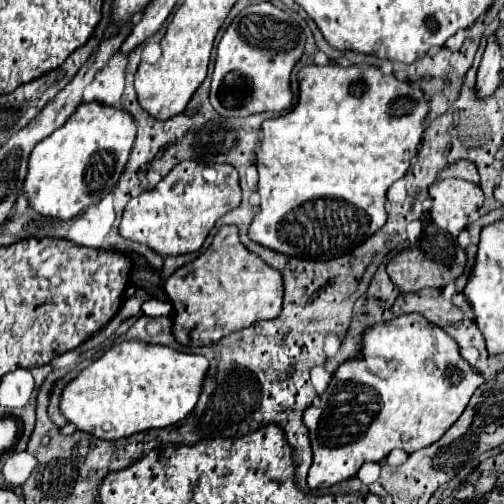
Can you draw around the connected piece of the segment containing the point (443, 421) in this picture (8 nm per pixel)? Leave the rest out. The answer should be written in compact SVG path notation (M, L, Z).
M418 312L368 326L362 336L360 356L340 364L332 374L326 392L316 396L302 414L314 452L314 462L308 472L308 486L316 490L352 478L362 464L382 462L394 448L402 448L410 454L434 444L434 440L438 440L438 436L442 436L442 432L458 420L470 396L482 382L482 376L474 372L460 356L460 346L456 340Z

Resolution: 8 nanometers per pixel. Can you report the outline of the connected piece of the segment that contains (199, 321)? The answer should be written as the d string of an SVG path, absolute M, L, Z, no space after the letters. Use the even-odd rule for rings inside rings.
M222 226L210 248L192 262L180 266L164 284L172 302L172 334L182 346L216 344L234 330L258 320L272 320L282 310L282 276L260 256L242 248L236 226Z

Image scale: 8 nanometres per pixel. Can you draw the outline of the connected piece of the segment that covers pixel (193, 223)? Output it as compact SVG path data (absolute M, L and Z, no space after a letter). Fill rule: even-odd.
M180 162L176 164L166 178L162 178L152 190L132 198L122 214L122 222L118 226L118 232L122 238L144 244L148 248L152 248L154 252L158 252L160 256L178 256L178 254L186 254L186 252L196 252L208 232L212 230L212 226L216 224L216 220L220 216L224 216L226 212L234 210L242 200L242 192L240 192L240 184L238 184L238 172L234 166L230 164L216 164L216 180L208 182L204 178L204 166L198 162Z

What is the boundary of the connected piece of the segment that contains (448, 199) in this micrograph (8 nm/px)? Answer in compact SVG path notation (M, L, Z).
M458 178L434 182L428 194L432 198L432 220L452 236L458 236L466 228L468 216L484 202L482 190L476 184Z

